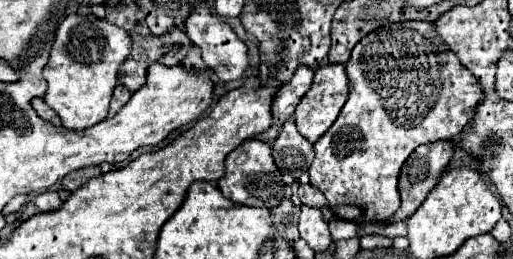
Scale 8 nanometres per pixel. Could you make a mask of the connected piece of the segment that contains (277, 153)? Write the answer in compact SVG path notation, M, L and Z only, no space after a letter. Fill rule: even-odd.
M292 118L282 126L282 132L276 138L272 150L274 162L280 168L280 172L294 176L296 180L302 172L310 168L314 158L314 146L298 132Z

